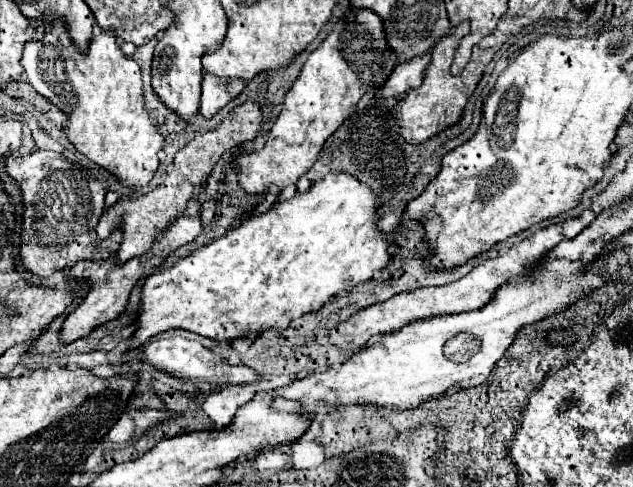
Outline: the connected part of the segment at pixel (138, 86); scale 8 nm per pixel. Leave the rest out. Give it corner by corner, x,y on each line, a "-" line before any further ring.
59,16
49,24
41,42
29,40
25,44
21,64
27,82
67,112
69,122
65,130
81,154
113,172
131,188
141,188
153,178
163,136
145,108
141,68
123,54
115,30
103,30
99,36
93,36
87,50
81,52
69,36
65,18

